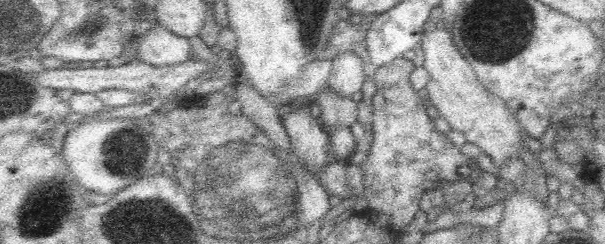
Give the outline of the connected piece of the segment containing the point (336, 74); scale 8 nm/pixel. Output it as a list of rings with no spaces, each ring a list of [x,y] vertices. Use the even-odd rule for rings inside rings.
[[[347,50],[339,52],[331,61],[332,68],[327,80],[328,86],[343,96],[352,96],[360,91],[366,82],[364,55]]]

